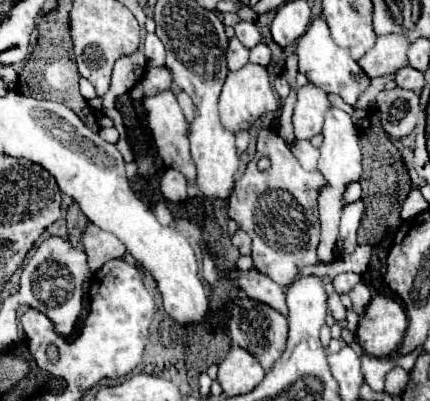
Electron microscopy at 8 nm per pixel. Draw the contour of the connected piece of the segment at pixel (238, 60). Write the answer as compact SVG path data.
M234 37L230 39L230 47L226 51L226 65L230 71L238 71L248 63L248 49Z

